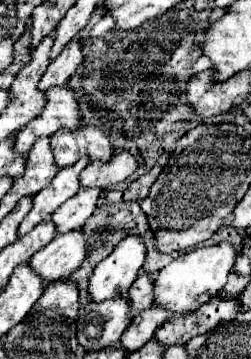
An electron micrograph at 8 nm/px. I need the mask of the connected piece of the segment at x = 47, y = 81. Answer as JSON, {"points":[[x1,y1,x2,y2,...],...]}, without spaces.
{"points":[[72,39,64,49,62,53,48,65,46,73,42,75,40,83,38,83,38,89,40,91,48,91,50,87,60,87,60,85,66,85,70,75,80,67,82,63,82,47,78,43,78,39]]}

